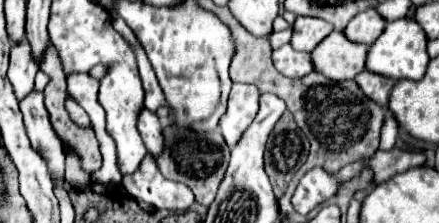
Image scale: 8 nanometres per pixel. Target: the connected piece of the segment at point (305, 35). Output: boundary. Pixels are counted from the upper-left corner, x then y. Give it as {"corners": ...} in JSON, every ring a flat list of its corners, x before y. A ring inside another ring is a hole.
{"corners":[[298,17,294,23,294,35,292,35,292,47,298,51,312,51,324,37,330,35,334,29,324,19,316,17]]}

